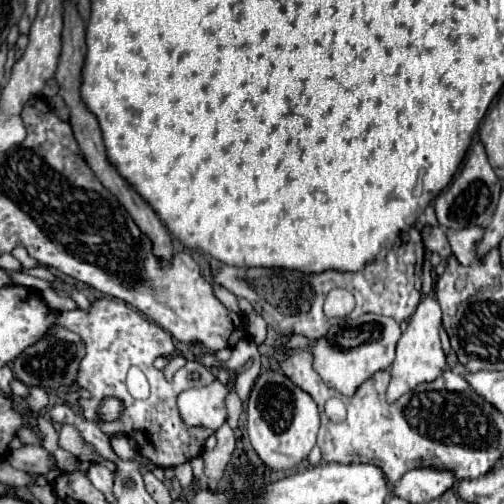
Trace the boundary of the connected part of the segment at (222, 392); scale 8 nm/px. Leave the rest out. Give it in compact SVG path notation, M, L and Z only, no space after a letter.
M215 380L209 386L203 386L203 388L183 390L177 396L177 408L183 418L183 424L187 428L203 426L213 432L211 438L207 438L207 442L205 442L205 452L213 450L215 432L227 418L227 410L223 406L225 396L227 396L227 388L219 380Z

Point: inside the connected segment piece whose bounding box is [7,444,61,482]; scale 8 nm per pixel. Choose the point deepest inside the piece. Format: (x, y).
(36, 459)

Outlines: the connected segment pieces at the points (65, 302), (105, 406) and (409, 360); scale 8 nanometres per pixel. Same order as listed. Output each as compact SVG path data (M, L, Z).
M51 288L43 290L43 292L41 292L41 296L43 296L43 300L45 300L51 308L55 308L55 310L75 310L75 308L77 308L77 304L75 304L73 300L57 296Z
M105 398L105 402L101 404L101 416L105 416L107 420L115 420L123 410L123 404L117 398Z
M425 296L417 310L413 312L407 330L401 334L399 342L397 342L397 356L391 364L391 384L387 388L387 400L395 402L399 400L403 394L407 394L409 390L413 390L415 386L423 384L423 382L433 382L443 370L445 370L445 354L441 350L441 342L439 342L439 330L441 330L441 308L437 298L433 296Z

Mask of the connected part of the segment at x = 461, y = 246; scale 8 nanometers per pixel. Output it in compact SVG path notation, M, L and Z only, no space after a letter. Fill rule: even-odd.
M469 226L467 230L447 230L451 252L463 266L469 266L477 258L477 240L483 238L481 226Z

